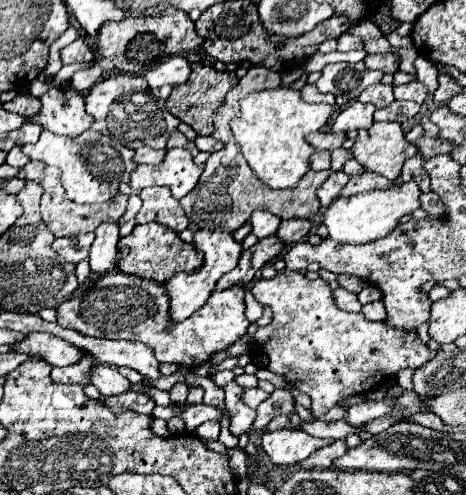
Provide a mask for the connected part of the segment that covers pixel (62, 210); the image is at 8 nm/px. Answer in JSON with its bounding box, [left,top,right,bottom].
[24,162,128,238]

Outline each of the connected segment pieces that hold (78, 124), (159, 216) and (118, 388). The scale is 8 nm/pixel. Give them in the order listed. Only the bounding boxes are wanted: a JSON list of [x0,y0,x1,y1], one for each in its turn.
[[30,86,94,138],[134,186,188,232],[90,366,132,396]]

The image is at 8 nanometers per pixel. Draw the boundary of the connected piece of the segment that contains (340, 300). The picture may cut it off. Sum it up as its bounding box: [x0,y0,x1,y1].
[334,288,362,312]

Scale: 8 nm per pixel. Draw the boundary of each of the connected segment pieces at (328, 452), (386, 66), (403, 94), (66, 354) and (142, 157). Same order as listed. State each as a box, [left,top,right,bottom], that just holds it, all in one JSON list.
[[296,440,348,470],[364,52,398,72],[394,80,428,104],[14,332,86,366],[134,146,166,164]]

